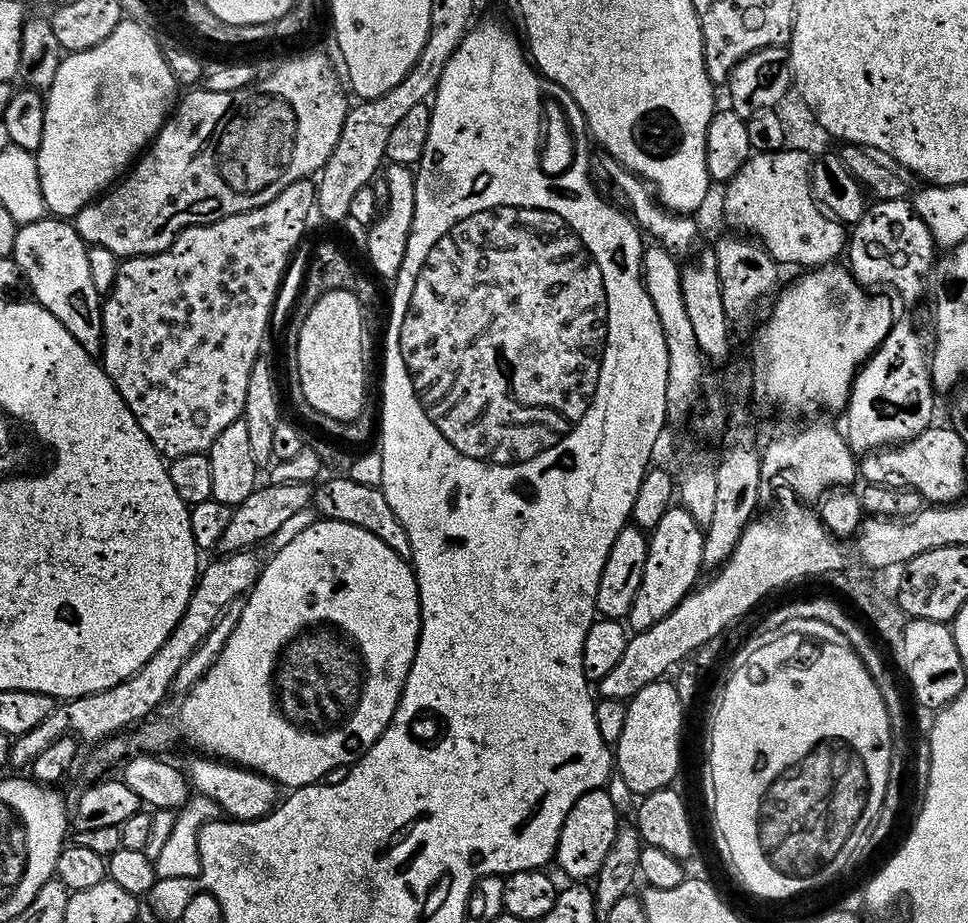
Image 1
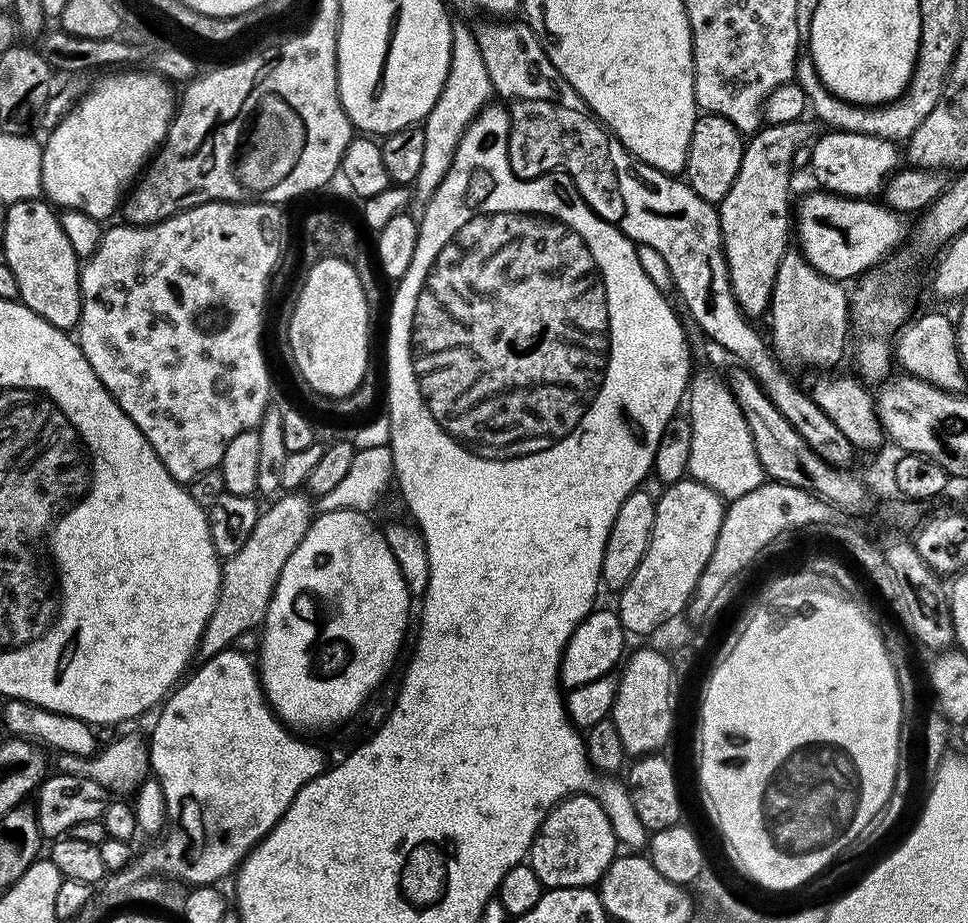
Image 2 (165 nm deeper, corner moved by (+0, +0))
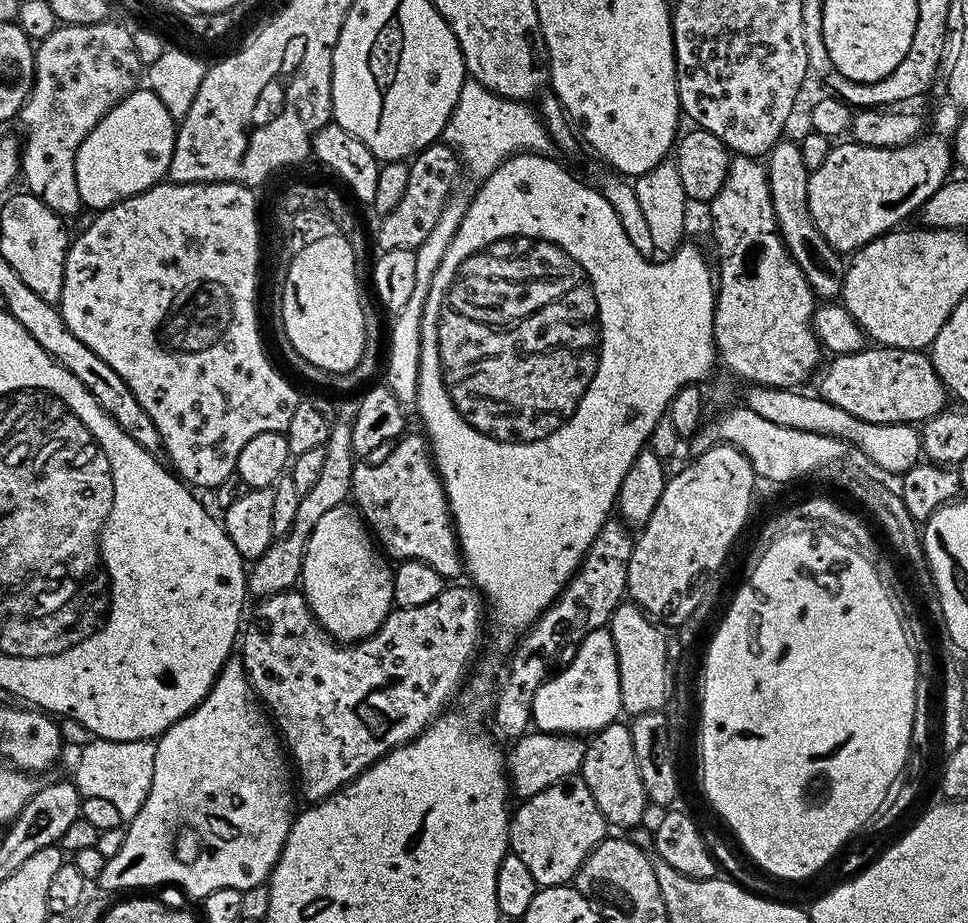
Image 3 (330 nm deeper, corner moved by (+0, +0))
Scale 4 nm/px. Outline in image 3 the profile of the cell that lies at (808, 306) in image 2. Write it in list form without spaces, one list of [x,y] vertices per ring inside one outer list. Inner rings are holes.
[[[781,139],[774,145],[766,160],[768,169],[768,181],[770,182],[770,198],[774,206],[774,218],[776,227],[788,249],[789,256],[796,263],[797,269],[802,273],[813,293],[820,298],[836,298],[840,294],[842,283],[842,256],[822,238],[822,234],[816,228],[814,218],[810,214],[808,205],[808,178],[806,162],[802,162],[799,143]]]

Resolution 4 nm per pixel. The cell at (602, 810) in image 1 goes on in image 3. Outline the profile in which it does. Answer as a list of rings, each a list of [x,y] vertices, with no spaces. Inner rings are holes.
[[[577,774],[546,786],[519,806],[510,816],[511,855],[522,858],[540,888],[559,888],[575,881],[582,862],[606,838],[606,821],[594,794],[590,794],[590,786]]]

